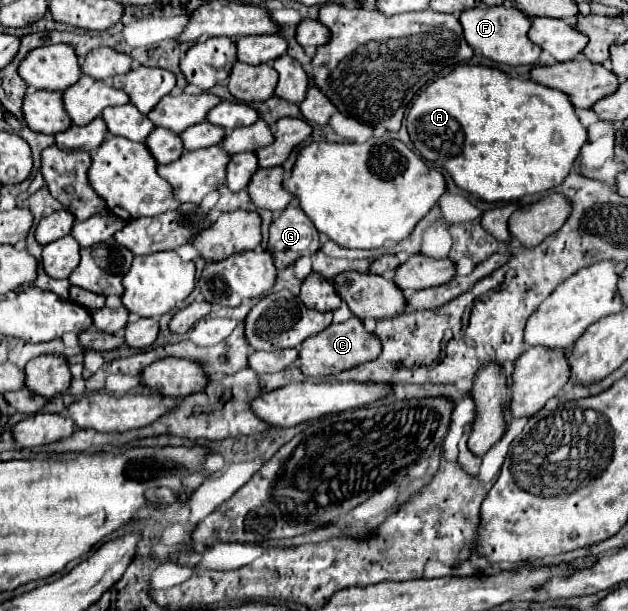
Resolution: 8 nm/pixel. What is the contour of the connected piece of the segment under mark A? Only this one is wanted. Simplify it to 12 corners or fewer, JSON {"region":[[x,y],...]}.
{"region":[[458,65],[406,119],[422,159],[508,203],[588,137],[562,91]]}

